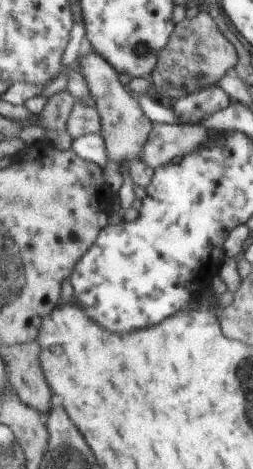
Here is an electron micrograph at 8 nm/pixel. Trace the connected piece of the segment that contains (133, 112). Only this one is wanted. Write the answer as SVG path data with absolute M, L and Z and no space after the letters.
M94 51L83 57L78 56L74 67L84 79L88 95L96 104L93 112L99 119L99 135L103 140L108 160L116 162L118 166L124 164L128 167L131 160L138 159L140 149L153 125L142 114L134 95L120 84L119 74Z

